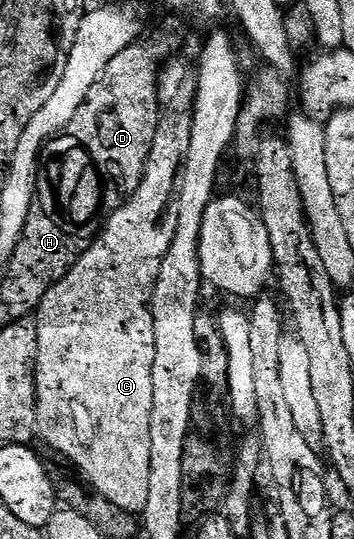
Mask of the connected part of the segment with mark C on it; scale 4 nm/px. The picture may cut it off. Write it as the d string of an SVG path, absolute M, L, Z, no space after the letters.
M184 115L177 121L161 124L156 132L148 162L144 168L144 176L139 178L136 190L119 209L109 213L100 236L92 246L80 256L78 263L50 291L46 291L46 299L42 299L40 308L36 310L36 326L38 327L38 355L36 356L36 427L39 440L45 441L52 449L57 449L64 457L69 457L80 468L79 476L96 492L101 493L114 507L122 507L126 511L140 515L146 507L146 499L150 495L150 407L154 407L154 383L150 383L150 371L154 367L154 319L152 318L152 292L156 286L158 271L162 271L162 259L166 259L166 251L170 251L174 231L178 231L178 190L180 177L184 168L184 160L190 147L192 131L191 116Z

